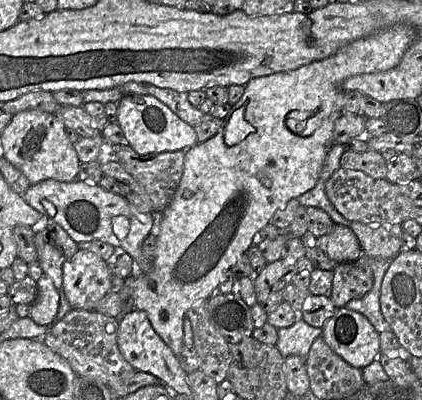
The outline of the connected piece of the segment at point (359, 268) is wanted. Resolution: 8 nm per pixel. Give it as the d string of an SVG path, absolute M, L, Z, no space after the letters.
M365 255L355 261L338 264L333 274L330 299L336 308L344 308L348 302L362 298L373 285L371 260Z

